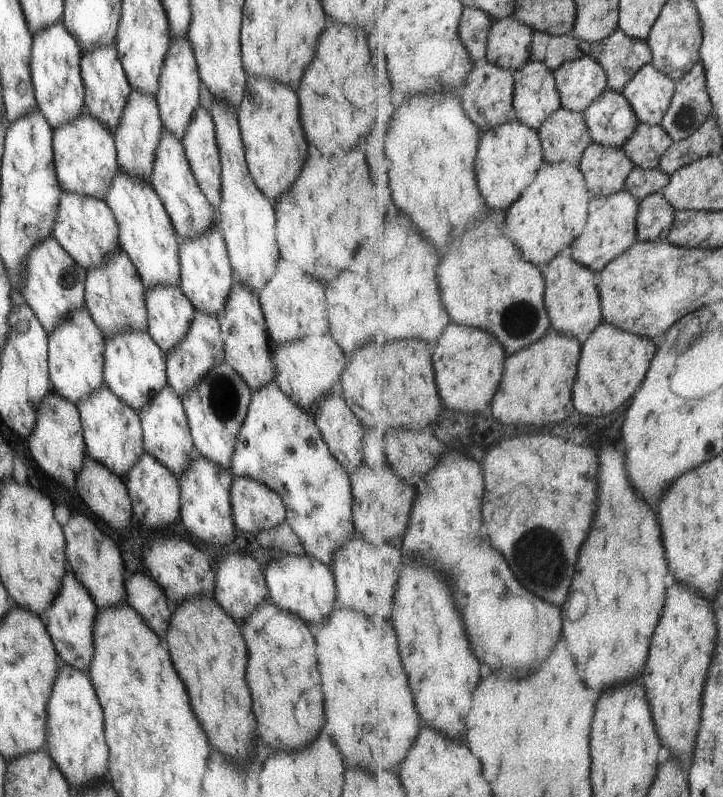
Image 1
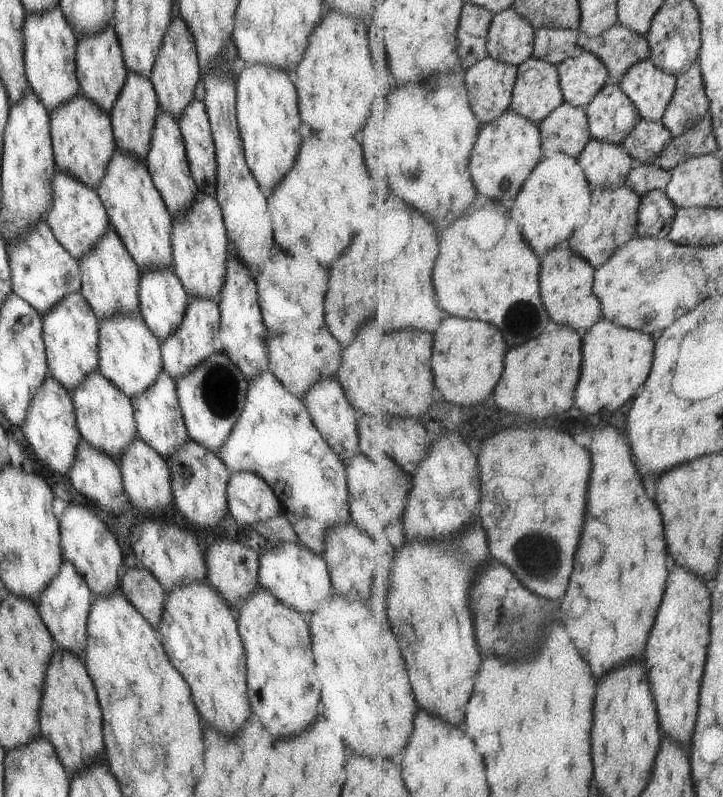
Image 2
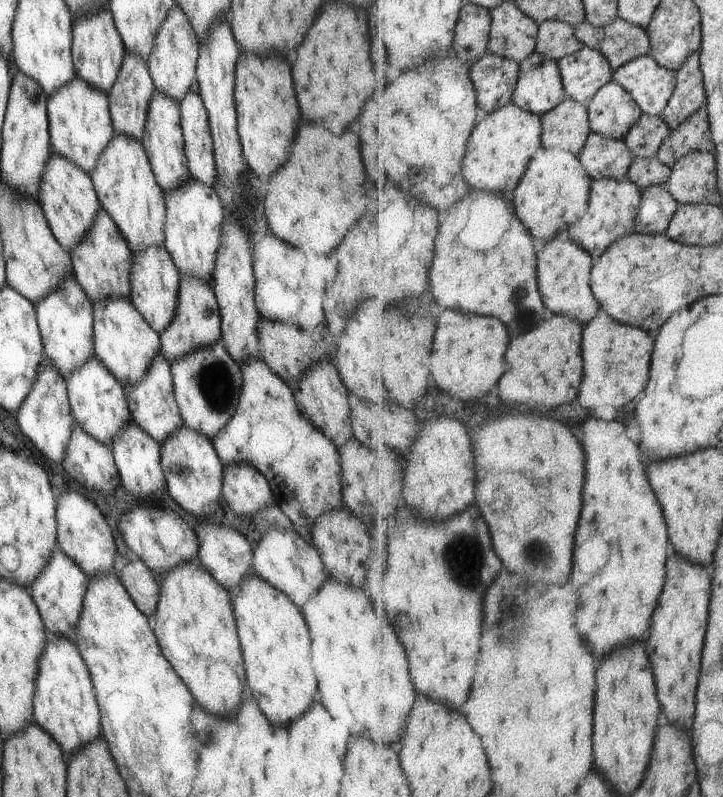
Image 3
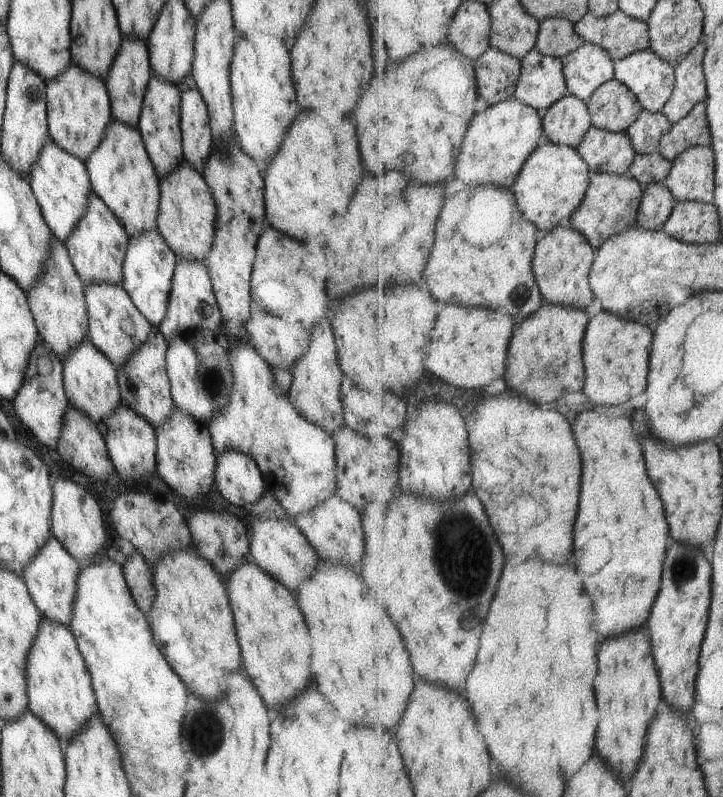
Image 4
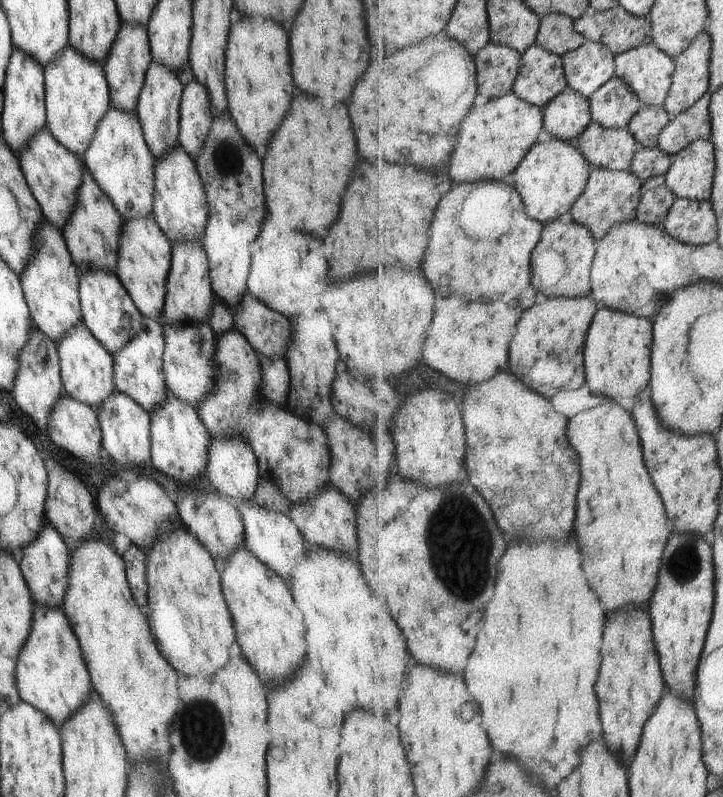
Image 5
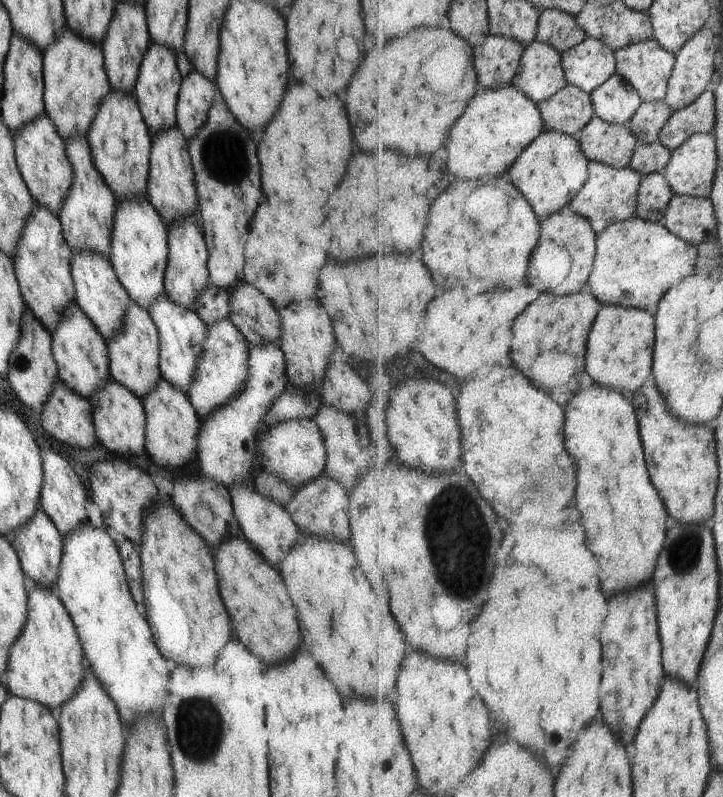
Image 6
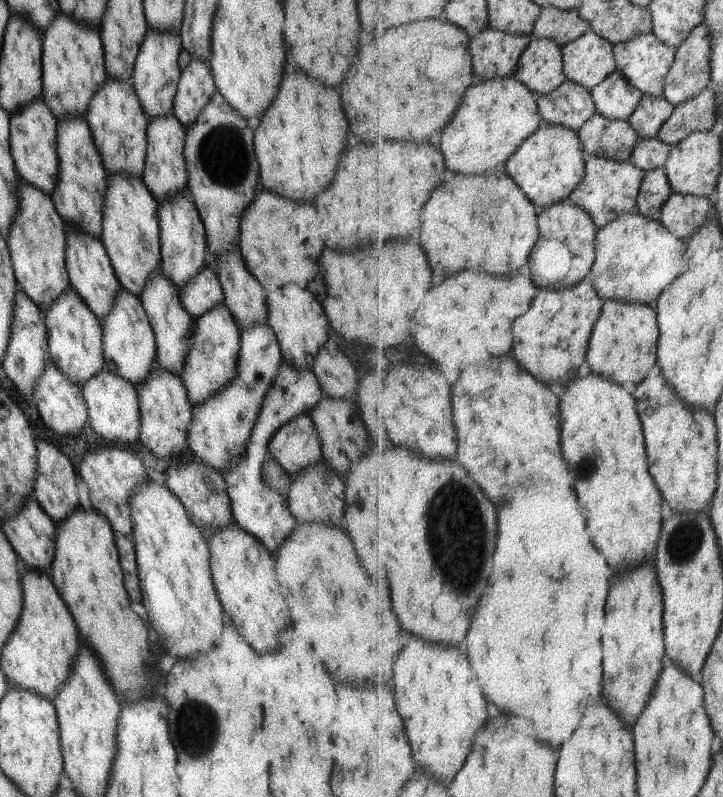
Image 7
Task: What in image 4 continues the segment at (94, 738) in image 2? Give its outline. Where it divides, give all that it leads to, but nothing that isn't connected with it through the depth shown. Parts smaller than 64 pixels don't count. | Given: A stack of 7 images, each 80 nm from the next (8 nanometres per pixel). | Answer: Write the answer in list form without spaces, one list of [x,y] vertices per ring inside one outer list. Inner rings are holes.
[[[40,616],[35,638],[24,662],[27,708],[67,744],[84,730],[88,720],[98,712],[89,671],[67,626]]]

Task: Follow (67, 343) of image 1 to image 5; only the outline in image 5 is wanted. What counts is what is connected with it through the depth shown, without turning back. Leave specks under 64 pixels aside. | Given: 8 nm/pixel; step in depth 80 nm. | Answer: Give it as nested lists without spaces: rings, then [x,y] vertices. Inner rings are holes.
[[[45,219],[42,220],[42,224],[32,239],[34,240],[34,253],[23,272],[19,274],[20,285],[33,326],[57,343],[66,331],[81,322],[78,268],[69,256],[59,229]]]

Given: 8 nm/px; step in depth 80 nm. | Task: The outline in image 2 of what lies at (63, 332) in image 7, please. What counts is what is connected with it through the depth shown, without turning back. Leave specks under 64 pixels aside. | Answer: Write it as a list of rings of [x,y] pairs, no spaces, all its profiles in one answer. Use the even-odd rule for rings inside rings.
[[[98,371],[88,374],[71,392],[70,397],[80,438],[95,451],[108,456],[115,464],[119,464],[124,450],[137,436],[130,400]]]

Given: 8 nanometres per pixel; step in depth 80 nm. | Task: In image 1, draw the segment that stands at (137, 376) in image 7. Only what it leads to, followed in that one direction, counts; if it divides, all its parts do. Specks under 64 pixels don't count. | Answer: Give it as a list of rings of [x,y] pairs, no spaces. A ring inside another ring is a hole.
[[[169,385],[157,391],[147,404],[137,411],[142,430],[142,447],[177,478],[189,465],[195,453],[188,422],[180,398]]]

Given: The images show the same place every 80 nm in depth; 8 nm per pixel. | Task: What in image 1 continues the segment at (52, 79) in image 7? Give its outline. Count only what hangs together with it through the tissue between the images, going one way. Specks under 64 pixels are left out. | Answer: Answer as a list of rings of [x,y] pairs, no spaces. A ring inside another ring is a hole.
[[[82,109],[79,116],[52,130],[52,157],[58,185],[63,191],[103,200],[118,169],[111,132]]]

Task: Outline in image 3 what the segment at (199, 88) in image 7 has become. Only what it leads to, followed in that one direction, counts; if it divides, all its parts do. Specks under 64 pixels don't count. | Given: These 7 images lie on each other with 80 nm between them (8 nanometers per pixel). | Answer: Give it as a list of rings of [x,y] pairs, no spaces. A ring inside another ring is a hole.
[[[187,93],[178,104],[184,155],[190,176],[211,187],[216,176],[208,116],[201,97]]]

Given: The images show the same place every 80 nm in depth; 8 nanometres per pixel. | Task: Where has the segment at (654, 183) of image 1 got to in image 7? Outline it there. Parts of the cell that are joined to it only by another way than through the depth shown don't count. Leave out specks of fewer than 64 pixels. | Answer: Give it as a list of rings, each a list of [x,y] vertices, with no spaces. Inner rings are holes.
[[[640,137],[633,149],[631,162],[646,174],[655,169],[663,169],[671,151],[672,146],[659,138],[646,139]]]

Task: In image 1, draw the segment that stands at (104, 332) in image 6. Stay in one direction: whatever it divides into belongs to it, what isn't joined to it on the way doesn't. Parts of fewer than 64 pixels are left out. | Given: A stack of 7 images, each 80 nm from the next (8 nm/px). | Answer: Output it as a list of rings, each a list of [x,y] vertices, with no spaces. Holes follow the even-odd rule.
[[[129,331],[104,339],[103,384],[135,412],[166,385],[164,352],[147,332]]]

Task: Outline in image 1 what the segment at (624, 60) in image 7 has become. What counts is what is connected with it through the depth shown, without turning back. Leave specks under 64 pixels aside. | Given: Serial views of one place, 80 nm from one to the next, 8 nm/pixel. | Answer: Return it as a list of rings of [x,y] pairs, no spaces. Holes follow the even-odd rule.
[[[653,63],[645,65],[624,88],[624,95],[632,104],[633,110],[637,113],[641,123],[650,125],[660,125],[672,106],[672,98],[676,91],[677,83],[672,77],[662,73],[660,69],[655,68]]]

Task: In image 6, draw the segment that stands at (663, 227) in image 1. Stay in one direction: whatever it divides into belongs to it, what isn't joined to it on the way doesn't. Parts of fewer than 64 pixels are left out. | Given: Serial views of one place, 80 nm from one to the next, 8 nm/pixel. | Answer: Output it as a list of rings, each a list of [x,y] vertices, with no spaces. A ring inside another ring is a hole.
[[[663,172],[644,177],[640,186],[636,216],[663,224],[665,213],[675,195]]]

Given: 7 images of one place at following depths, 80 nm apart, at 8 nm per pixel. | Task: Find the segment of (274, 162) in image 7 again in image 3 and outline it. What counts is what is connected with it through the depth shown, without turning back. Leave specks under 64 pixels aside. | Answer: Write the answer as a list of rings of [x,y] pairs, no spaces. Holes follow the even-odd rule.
[[[319,121],[297,130],[291,154],[271,176],[268,191],[261,202],[268,232],[299,248],[303,254],[313,252],[329,256],[329,252],[341,242],[345,230],[361,216],[365,208],[365,192],[371,186],[365,182],[357,136],[351,130],[335,134],[329,129],[327,124]]]

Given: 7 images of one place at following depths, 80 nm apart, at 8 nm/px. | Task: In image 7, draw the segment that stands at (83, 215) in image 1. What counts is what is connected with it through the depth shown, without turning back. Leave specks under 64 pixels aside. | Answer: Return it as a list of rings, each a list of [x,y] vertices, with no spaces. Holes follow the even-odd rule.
[[[37,98],[21,107],[8,118],[9,150],[15,165],[16,173],[28,185],[50,195],[53,192],[58,171],[56,155],[56,126],[58,124],[44,100]]]

